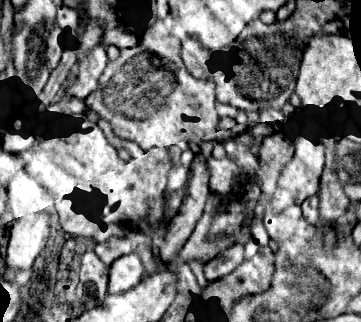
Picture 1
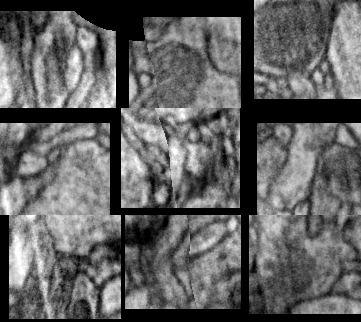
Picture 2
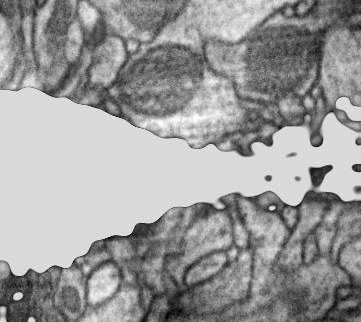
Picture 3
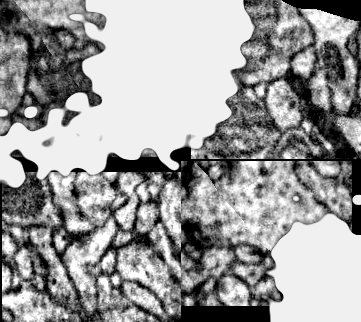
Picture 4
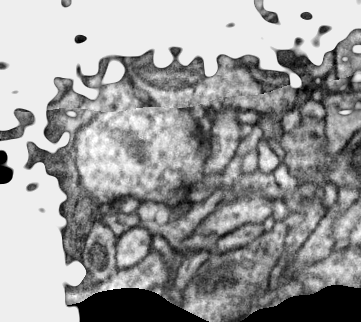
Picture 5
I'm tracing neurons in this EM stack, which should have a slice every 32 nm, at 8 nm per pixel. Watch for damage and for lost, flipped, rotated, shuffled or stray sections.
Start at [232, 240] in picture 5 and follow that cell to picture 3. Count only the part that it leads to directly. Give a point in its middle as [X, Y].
[212, 265]

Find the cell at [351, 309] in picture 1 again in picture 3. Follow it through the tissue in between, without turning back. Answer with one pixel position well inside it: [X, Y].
[344, 306]

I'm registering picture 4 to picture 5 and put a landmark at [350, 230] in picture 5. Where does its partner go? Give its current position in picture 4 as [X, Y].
[33, 271]

